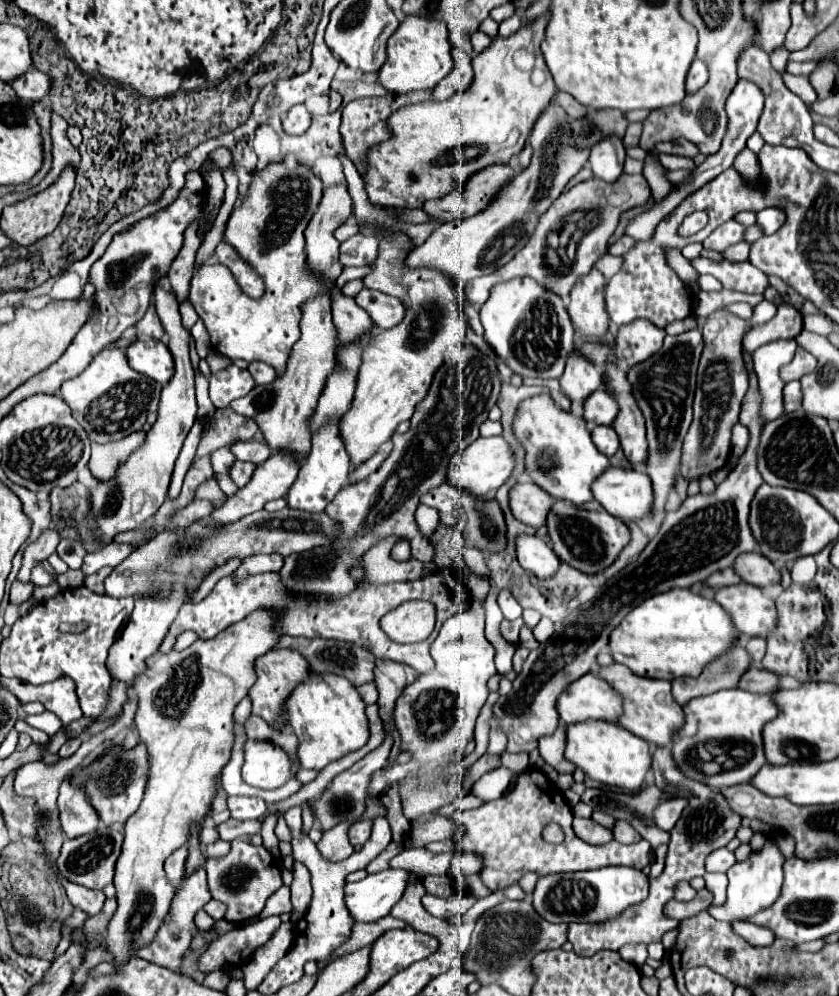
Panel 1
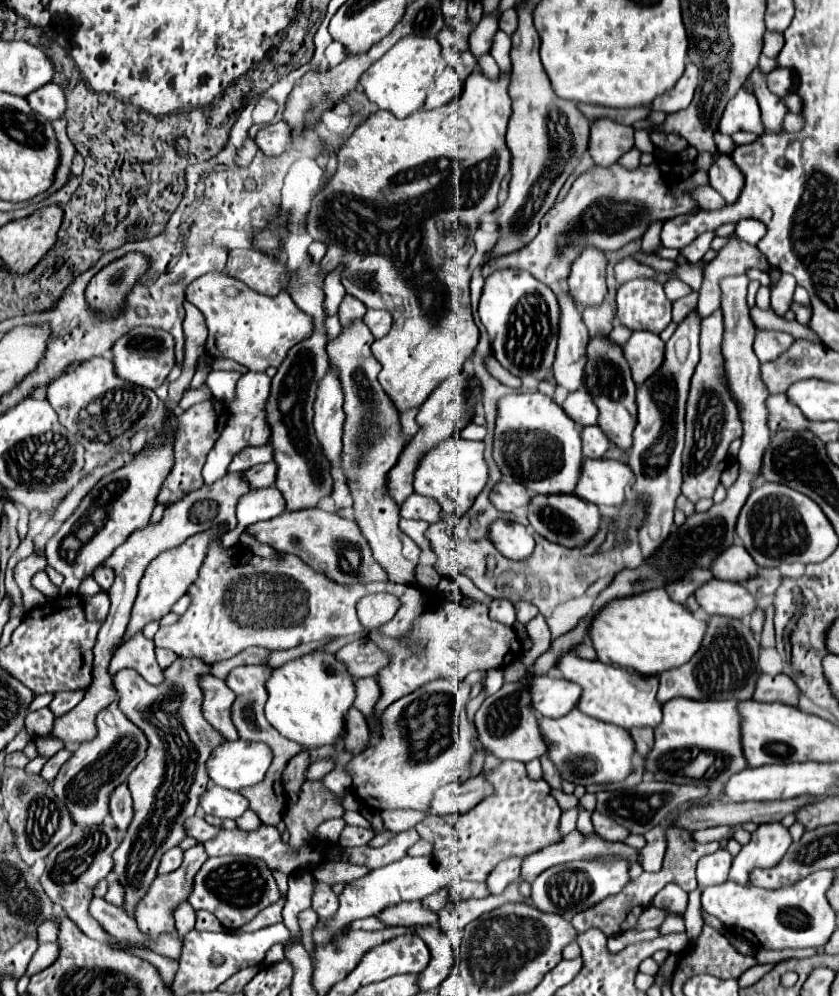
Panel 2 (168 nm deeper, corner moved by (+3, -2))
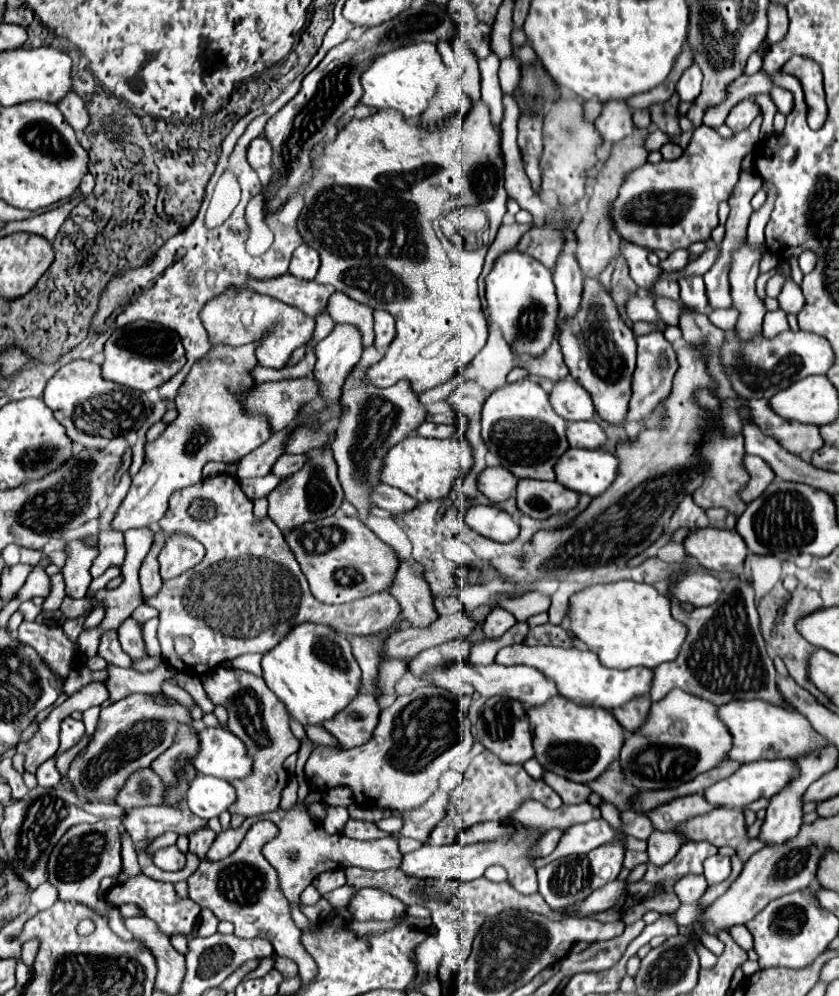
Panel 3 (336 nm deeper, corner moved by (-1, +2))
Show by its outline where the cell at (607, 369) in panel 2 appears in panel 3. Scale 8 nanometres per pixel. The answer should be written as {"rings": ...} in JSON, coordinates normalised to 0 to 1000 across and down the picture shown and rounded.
{"rings":[[[713,278],[696,280],[696,296],[687,320],[663,322],[665,344],[679,377],[703,395],[710,415],[725,425],[744,425],[751,403],[751,383],[758,366],[758,340],[753,330],[739,320],[737,306]]]}

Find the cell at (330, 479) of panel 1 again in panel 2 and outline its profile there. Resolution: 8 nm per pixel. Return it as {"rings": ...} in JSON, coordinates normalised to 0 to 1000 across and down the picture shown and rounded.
{"rings":[[[393,368],[391,377],[381,383],[379,399],[374,405],[374,431],[379,445],[396,471],[405,469],[408,435],[410,435],[410,411],[408,391],[400,372]]]}

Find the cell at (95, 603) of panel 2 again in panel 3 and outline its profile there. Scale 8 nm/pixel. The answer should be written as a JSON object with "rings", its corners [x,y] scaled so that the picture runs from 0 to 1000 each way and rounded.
{"rings":[[[88,621],[88,623],[79,623],[76,626],[76,630],[74,630],[74,634],[76,634],[76,638],[88,646],[88,650],[91,650],[91,654],[95,656],[95,652],[93,652],[93,638],[95,638],[95,634],[98,634],[98,628],[100,628],[100,621],[95,623],[95,621]]]}

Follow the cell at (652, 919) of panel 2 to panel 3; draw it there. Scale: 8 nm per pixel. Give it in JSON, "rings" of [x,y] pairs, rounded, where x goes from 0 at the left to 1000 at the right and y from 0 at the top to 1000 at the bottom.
{"rings":[[[758,925],[753,929],[746,929],[744,937],[727,945],[708,945],[703,947],[694,957],[679,957],[667,965],[667,975],[672,981],[679,981],[682,977],[691,975],[715,975],[725,973],[727,969],[739,963],[741,955],[749,951],[749,947],[770,931],[768,925]]]}

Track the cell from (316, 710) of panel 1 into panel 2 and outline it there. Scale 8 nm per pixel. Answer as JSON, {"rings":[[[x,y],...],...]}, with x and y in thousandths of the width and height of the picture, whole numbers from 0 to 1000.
{"rings":[[[367,656],[350,664],[331,670],[317,686],[319,706],[317,706],[317,722],[343,742],[350,742],[362,752],[379,752],[384,748],[405,748],[412,738],[412,718],[424,702],[424,692],[412,670],[396,656]]]}

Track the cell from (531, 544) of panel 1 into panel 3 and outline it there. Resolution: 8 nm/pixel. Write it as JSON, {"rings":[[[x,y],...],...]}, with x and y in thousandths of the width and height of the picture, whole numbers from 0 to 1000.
{"rings":[[[567,507],[558,513],[548,513],[553,525],[574,539],[605,545],[617,539],[617,525],[591,507]]]}

